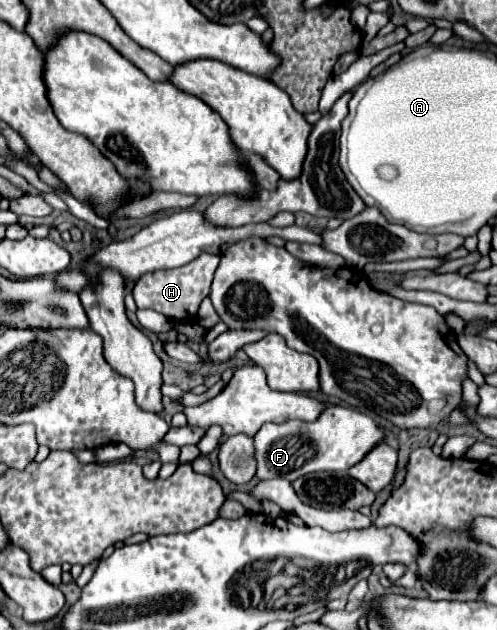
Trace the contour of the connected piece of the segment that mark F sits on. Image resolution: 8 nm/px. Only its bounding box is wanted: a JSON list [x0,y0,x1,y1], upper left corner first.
[255,406,385,482]

